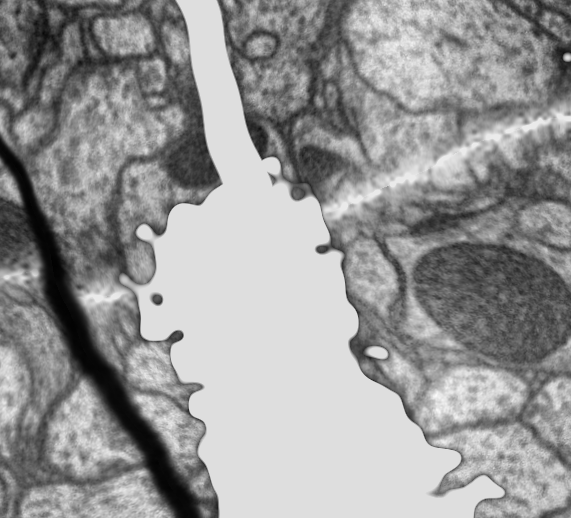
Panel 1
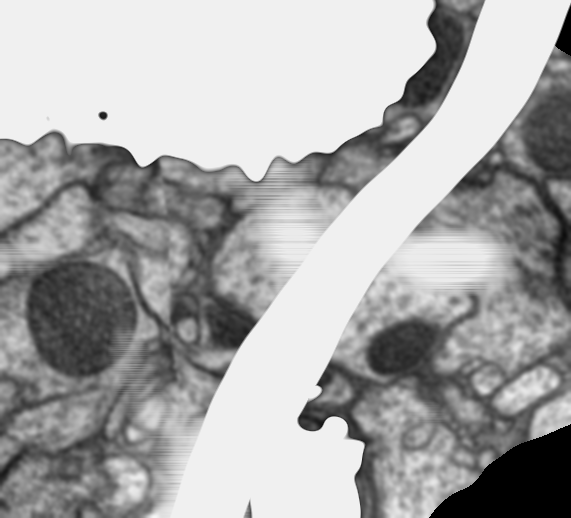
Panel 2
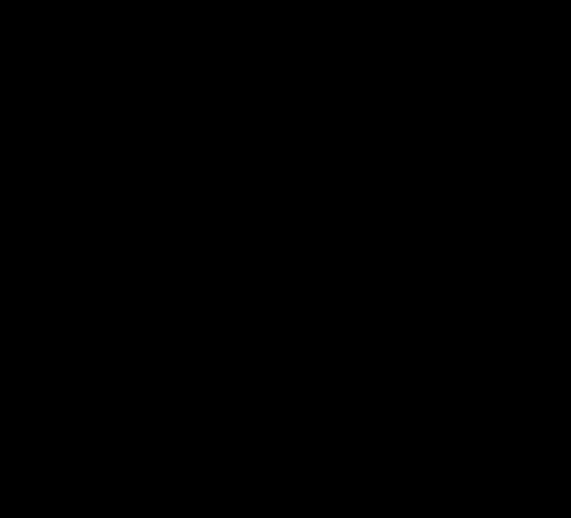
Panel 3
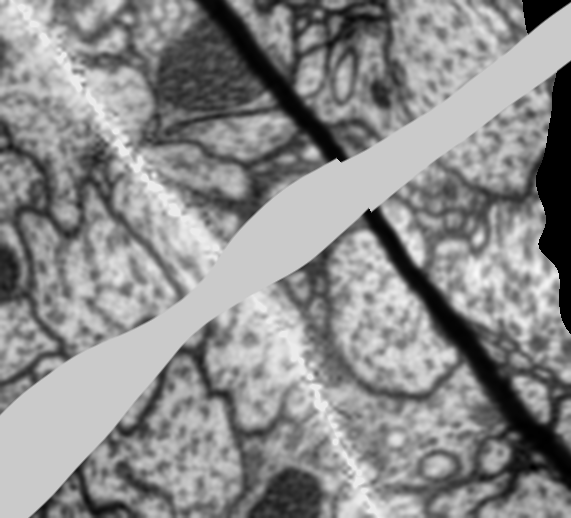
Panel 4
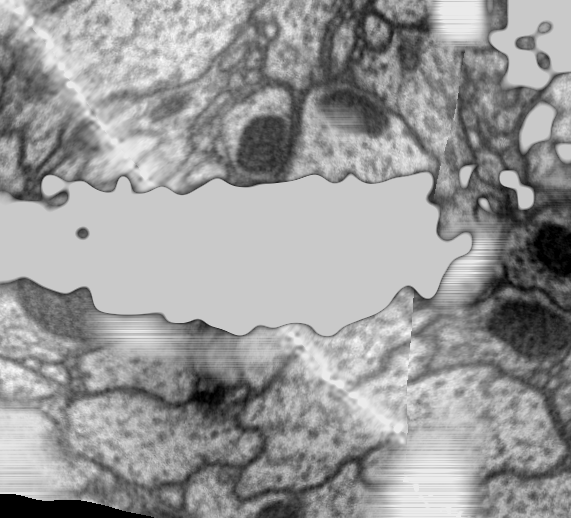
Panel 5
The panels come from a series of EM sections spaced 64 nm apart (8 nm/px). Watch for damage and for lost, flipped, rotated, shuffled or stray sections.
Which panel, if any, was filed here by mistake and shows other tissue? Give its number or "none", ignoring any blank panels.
none

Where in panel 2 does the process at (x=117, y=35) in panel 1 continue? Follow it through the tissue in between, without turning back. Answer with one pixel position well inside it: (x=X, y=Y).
(x=528, y=386)

